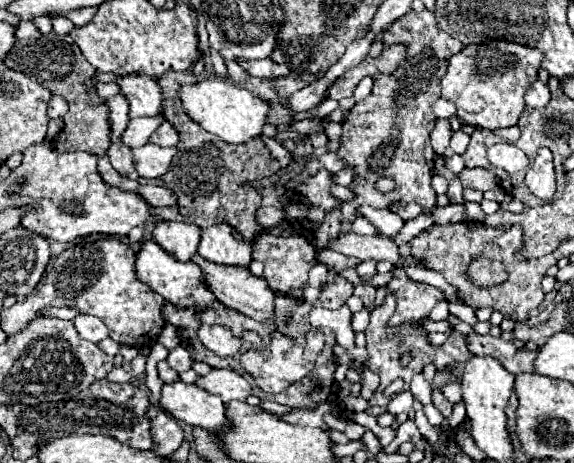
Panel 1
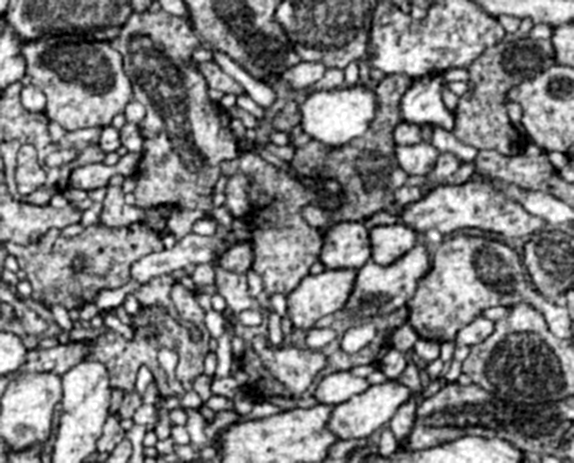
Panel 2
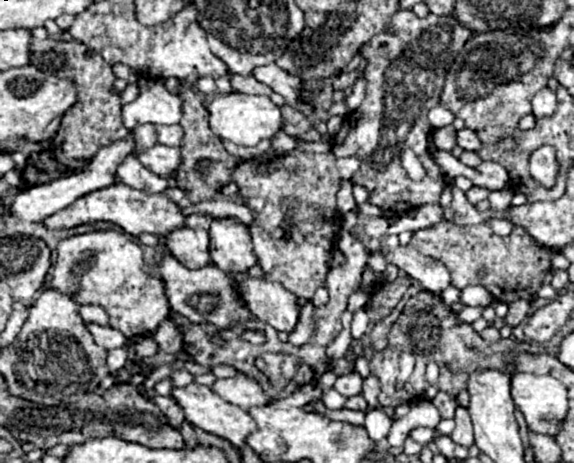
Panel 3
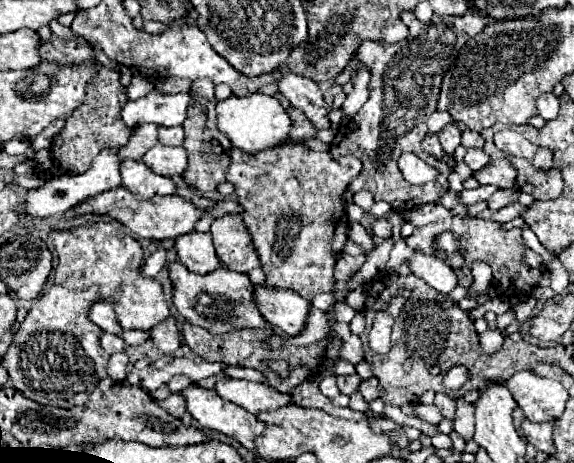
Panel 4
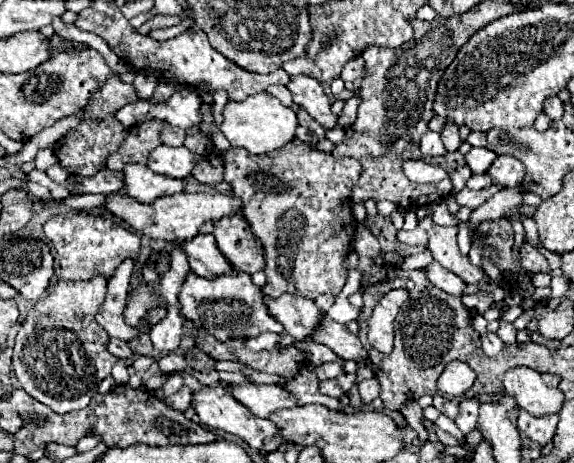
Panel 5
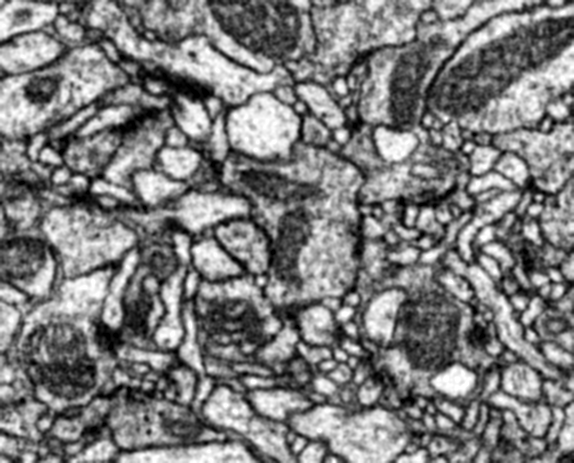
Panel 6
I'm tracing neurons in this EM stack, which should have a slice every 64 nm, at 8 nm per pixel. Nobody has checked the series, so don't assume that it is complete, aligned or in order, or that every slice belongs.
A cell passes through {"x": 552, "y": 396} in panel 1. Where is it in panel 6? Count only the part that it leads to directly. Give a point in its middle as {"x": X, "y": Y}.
{"x": 521, "y": 381}

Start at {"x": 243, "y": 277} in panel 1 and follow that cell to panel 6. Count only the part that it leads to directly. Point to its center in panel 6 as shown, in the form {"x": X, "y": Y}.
{"x": 317, "y": 326}

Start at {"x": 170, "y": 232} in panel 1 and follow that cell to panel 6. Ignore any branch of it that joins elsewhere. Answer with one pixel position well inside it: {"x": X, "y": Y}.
{"x": 208, "y": 258}

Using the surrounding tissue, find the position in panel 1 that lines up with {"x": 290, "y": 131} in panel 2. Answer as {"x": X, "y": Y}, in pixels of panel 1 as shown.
{"x": 283, "y": 131}

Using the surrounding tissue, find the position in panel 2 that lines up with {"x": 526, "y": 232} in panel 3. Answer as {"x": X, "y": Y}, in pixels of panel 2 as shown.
{"x": 47, "y": 232}

